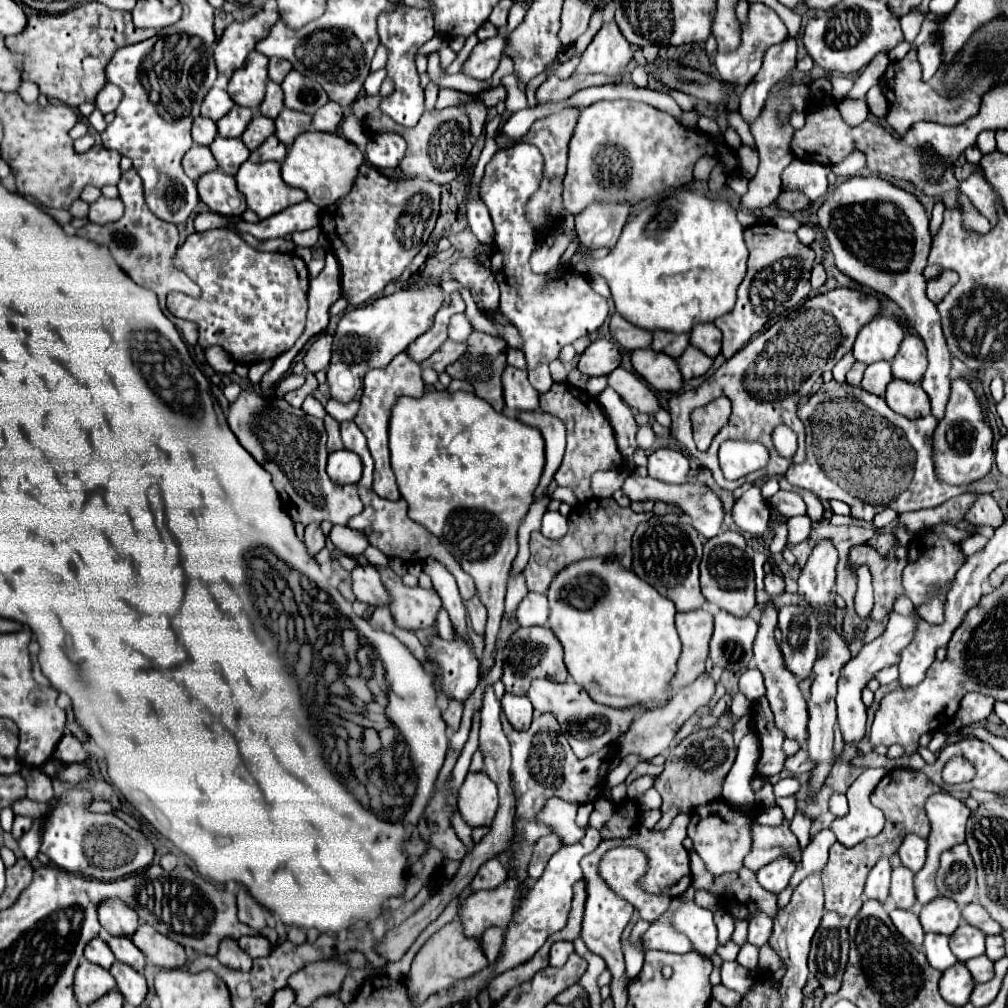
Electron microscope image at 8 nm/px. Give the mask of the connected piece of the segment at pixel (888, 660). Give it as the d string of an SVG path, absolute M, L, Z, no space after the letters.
M917 610L913 612L913 616L903 616L903 614L897 614L897 612L891 612L889 614L889 622L885 626L885 632L875 638L873 642L865 644L861 648L861 652L851 658L847 662L847 666L841 670L841 678L839 678L839 692L837 692L837 724L839 724L839 730L843 734L843 740L845 744L857 744L863 740L865 736L865 728L867 728L867 712L865 712L865 706L861 702L861 690L867 686L867 682L883 668L887 666L893 666L899 662L899 654L905 646L909 646L909 642L913 640L913 634L917 630Z

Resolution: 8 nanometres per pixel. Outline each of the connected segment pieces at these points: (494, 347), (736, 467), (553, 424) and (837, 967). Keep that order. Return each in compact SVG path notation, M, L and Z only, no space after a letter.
M473 332L467 342L469 342L469 350L457 362L447 366L445 372L451 378L459 378L459 380L471 382L475 392L477 392L477 396L487 400L497 412L501 412L503 406L505 406L503 404L503 388L501 388L501 372L507 366L507 358L505 358L507 344L501 338L493 338L493 336L483 334L483 332Z
M727 440L719 448L718 459L725 478L733 481L763 468L769 460L769 452L765 446L759 446L759 442Z
M535 410L533 414L517 414L517 420L539 428L545 438L545 470L541 476L541 484L535 492L539 496L551 484L561 464L565 452L565 424L559 418L553 418L553 414L545 414L541 410Z
M825 912L825 916L821 918L817 936L811 942L809 972L819 980L819 984L827 994L833 994L841 986L841 976L845 966L847 966L847 928L841 926L841 918L835 912Z

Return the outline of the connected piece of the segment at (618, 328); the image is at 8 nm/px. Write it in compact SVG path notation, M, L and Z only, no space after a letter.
M619 314L611 316L609 328L611 328L611 336L613 336L613 338L619 342L619 346L621 346L623 350L627 350L627 352L639 350L639 348L649 348L649 346L651 346L651 340L653 340L651 332L633 326L633 324L627 322L625 318L621 318Z

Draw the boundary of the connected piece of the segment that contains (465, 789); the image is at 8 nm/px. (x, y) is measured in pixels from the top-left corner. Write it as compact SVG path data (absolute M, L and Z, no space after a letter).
M467 774L463 786L459 788L459 812L461 818L471 826L491 826L497 812L497 786L483 774Z

